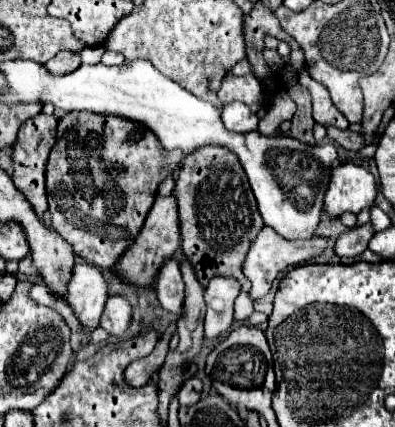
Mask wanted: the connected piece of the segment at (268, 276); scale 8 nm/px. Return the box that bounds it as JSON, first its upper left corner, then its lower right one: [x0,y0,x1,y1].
[243,227,327,301]

